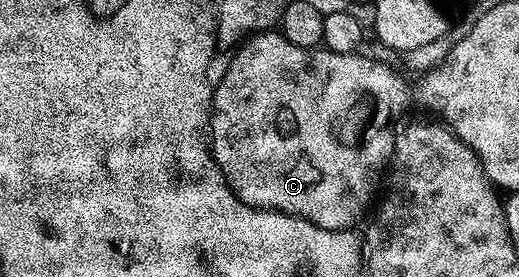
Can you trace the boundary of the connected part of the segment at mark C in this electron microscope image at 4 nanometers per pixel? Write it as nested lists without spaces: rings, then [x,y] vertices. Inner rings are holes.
[[[258,31],[247,36],[237,46],[238,54],[230,61],[226,74],[217,78],[212,89],[212,112],[208,126],[208,137],[212,142],[214,162],[222,169],[222,174],[230,182],[230,189],[245,205],[254,209],[268,209],[272,213],[286,213],[290,217],[302,217],[311,221],[316,227],[325,229],[355,228],[354,224],[366,213],[370,200],[374,197],[374,188],[382,177],[382,168],[391,164],[394,155],[396,128],[394,117],[398,117],[412,105],[411,82],[406,82],[396,70],[382,61],[373,61],[370,57],[362,57],[361,52],[337,53],[325,47],[305,49],[296,47],[296,43],[288,43],[278,31]]]

